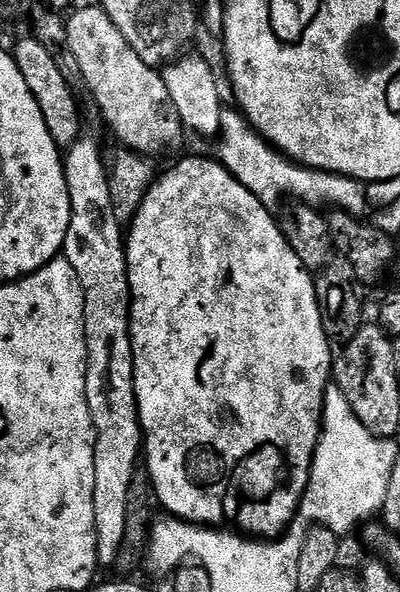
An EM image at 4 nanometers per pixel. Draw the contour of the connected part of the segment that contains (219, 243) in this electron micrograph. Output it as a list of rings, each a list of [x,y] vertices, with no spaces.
[[[187,156],[184,160],[179,160],[167,173],[160,175],[145,194],[137,214],[129,221],[129,228],[125,236],[125,251],[127,254],[127,281],[131,287],[131,349],[133,350],[133,366],[135,367],[135,401],[139,403],[139,427],[143,430],[143,448],[145,449],[145,464],[147,460],[147,472],[151,475],[151,484],[155,487],[155,496],[163,503],[164,513],[180,520],[186,520],[188,524],[198,524],[200,526],[223,526],[228,520],[228,525],[234,526],[240,533],[250,534],[255,538],[275,538],[287,529],[290,529],[296,519],[299,503],[303,500],[303,495],[307,489],[307,483],[311,477],[311,463],[315,457],[315,443],[319,441],[319,430],[323,423],[323,395],[327,393],[329,381],[333,376],[333,347],[326,330],[323,328],[321,310],[317,302],[315,293],[315,276],[310,268],[307,268],[293,254],[293,246],[283,237],[283,232],[279,229],[278,223],[273,219],[272,209],[268,205],[262,204],[218,159],[210,160],[207,156]]]

